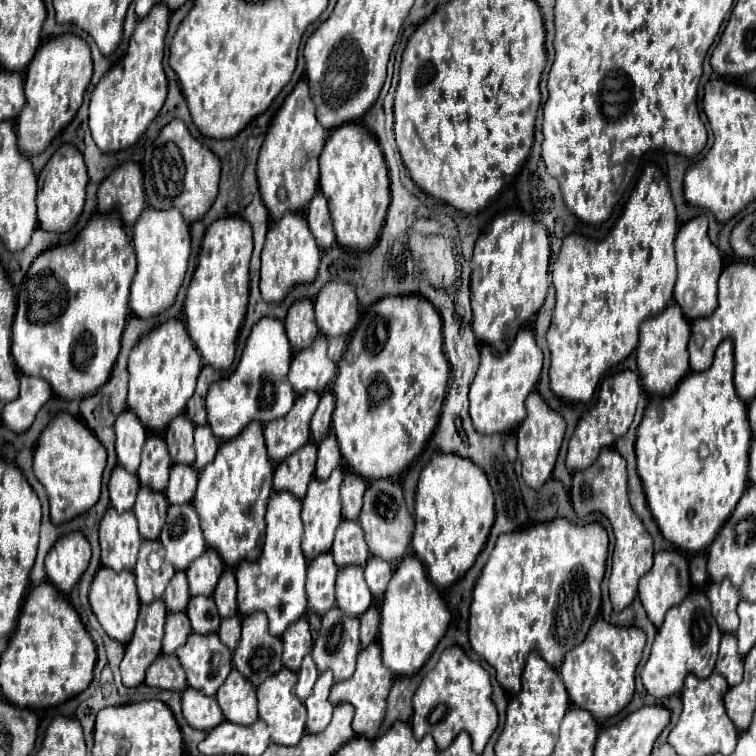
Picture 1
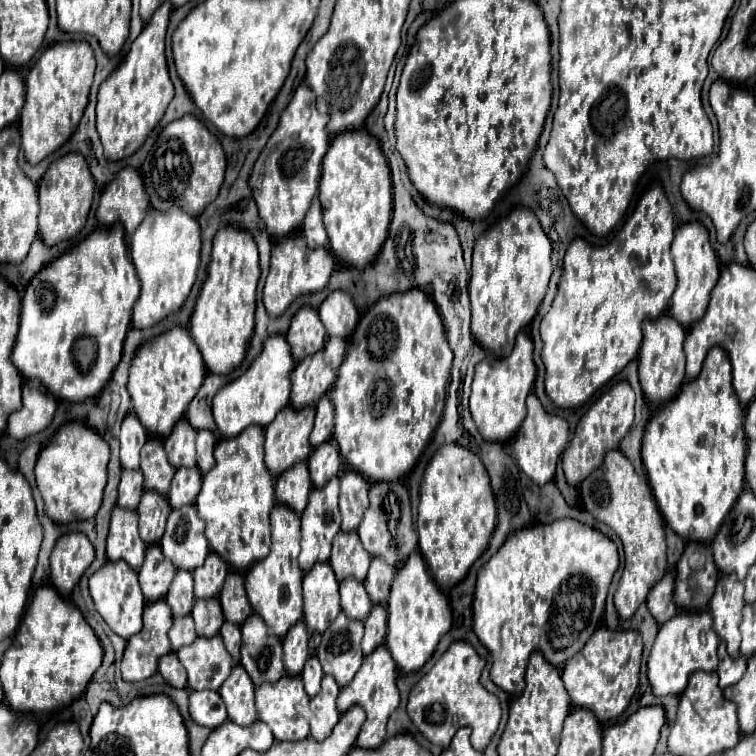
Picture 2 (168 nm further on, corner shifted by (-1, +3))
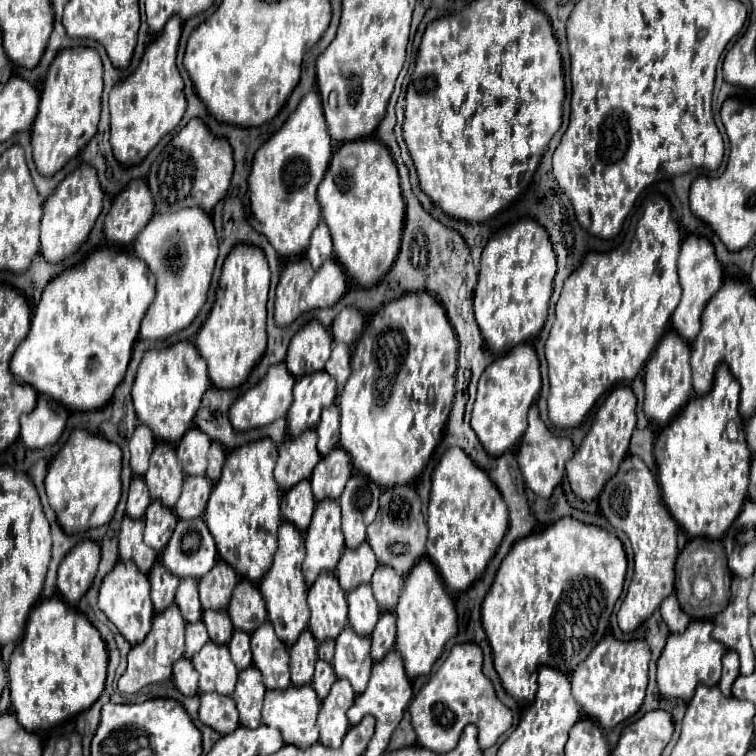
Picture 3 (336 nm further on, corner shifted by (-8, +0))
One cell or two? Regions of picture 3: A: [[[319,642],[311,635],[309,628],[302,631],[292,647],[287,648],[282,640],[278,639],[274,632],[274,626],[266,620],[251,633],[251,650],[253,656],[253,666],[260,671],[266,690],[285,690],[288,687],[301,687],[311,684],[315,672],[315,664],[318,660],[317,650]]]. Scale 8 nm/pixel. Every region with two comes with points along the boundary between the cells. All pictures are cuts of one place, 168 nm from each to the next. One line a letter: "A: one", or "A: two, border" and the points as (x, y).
A: two, border (289, 648), (288, 665), (291, 685)

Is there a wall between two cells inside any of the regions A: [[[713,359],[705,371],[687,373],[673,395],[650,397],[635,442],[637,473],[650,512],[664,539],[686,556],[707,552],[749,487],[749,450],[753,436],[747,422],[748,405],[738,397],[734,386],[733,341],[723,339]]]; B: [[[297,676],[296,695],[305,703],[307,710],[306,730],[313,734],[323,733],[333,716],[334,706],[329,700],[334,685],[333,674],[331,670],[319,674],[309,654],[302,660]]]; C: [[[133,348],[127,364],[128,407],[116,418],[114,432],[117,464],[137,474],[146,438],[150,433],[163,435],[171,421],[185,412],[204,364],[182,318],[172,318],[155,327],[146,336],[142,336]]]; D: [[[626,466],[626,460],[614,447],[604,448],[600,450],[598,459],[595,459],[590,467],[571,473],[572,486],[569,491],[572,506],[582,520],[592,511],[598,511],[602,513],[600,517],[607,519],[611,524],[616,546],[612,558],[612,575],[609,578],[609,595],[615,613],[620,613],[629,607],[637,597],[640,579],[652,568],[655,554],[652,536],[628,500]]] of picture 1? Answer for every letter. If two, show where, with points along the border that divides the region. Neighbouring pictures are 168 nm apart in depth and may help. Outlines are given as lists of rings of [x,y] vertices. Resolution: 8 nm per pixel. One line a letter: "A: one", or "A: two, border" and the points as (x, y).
A: one
B: two, border (319, 674), (311, 692), (303, 701)
C: two, border (127, 410), (131, 410), (150, 432)
D: one

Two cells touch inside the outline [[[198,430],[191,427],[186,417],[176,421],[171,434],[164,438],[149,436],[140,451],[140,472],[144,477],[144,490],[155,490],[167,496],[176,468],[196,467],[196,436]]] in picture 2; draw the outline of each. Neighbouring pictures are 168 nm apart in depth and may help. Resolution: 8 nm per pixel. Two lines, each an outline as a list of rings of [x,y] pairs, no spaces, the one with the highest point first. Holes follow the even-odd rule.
[[[186,417],[176,421],[175,426],[172,428],[171,434],[164,437],[163,447],[169,463],[172,464],[172,467],[181,468],[181,467],[196,467],[196,436],[198,430],[191,427]]]
[[[158,436],[148,437],[140,451],[140,472],[144,477],[144,490],[155,490],[167,496],[176,469],[169,463],[163,442]]]

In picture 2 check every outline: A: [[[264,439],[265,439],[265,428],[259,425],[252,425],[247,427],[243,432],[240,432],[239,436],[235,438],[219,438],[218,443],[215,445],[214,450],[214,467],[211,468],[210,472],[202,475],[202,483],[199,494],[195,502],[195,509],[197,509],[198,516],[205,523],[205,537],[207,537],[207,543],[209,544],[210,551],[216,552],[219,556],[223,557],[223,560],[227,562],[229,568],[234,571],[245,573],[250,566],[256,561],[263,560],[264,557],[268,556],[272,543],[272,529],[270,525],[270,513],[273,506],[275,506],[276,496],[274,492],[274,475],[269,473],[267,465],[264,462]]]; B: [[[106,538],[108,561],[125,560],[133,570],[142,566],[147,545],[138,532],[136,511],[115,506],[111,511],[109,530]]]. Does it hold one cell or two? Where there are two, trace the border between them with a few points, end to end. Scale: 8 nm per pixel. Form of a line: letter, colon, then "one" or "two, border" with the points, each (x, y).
A: one
B: one

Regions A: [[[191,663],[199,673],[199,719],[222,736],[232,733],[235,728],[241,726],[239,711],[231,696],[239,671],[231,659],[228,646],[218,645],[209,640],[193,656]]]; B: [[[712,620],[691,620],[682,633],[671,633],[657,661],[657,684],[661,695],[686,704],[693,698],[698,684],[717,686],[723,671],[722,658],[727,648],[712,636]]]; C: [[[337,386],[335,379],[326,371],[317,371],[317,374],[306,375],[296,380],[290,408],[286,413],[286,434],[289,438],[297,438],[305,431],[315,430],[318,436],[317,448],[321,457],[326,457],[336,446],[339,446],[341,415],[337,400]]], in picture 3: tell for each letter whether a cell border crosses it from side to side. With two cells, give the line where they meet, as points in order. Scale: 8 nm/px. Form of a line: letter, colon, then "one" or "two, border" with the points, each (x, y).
A: two, border (200, 693), (213, 692), (230, 696)
B: one
C: two, border (335, 403), (330, 404), (321, 412), (315, 429)

